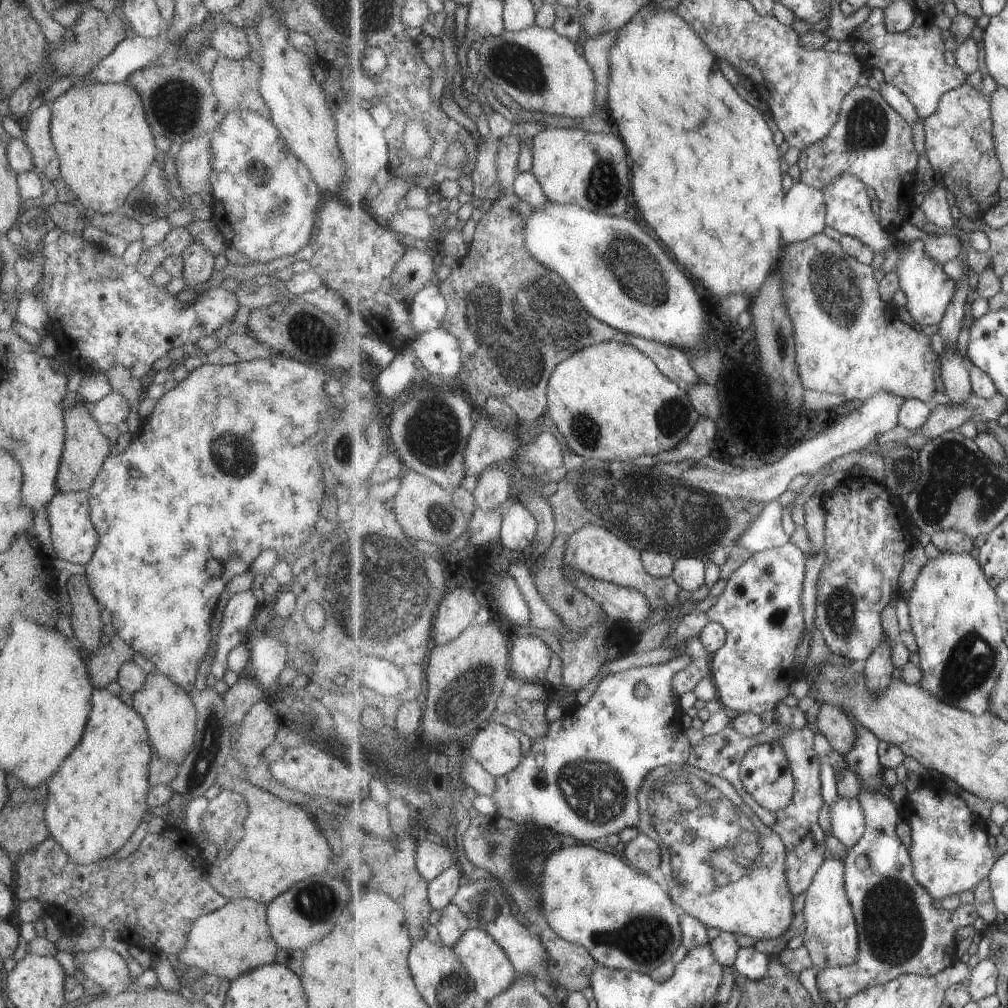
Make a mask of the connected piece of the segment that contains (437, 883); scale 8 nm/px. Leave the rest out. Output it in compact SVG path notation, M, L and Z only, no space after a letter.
M453 863L447 867L428 886L428 895L431 906L435 910L443 911L454 899L455 894L461 886L462 869L458 863Z

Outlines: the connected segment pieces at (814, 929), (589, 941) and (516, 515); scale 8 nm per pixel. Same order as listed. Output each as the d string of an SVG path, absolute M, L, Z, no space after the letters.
M827 854L826 861L815 874L806 890L804 916L807 922L803 944L809 949L818 969L825 967L849 967L858 962L860 955L860 932L852 902L845 884L846 863Z
M567 844L557 849L544 864L544 913L561 938L585 947L601 966L650 975L663 963L670 961L679 944L682 944L683 913L667 896L661 884L625 863L618 854L610 854L585 844Z
M515 503L507 508L502 520L500 542L504 549L521 553L529 550L539 528L536 516L523 503Z

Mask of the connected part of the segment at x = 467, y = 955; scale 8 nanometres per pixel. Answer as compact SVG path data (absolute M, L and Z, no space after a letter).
M473 926L458 940L453 948L466 964L471 976L475 979L478 993L485 1000L499 996L501 992L505 992L516 981L516 968L506 950L485 929Z

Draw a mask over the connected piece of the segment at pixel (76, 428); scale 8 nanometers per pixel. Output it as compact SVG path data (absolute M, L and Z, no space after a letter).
M79 399L71 406L64 408L64 447L59 459L56 474L56 490L59 492L87 491L93 484L103 460L109 454L107 438L99 431L98 422L91 416L86 403Z

